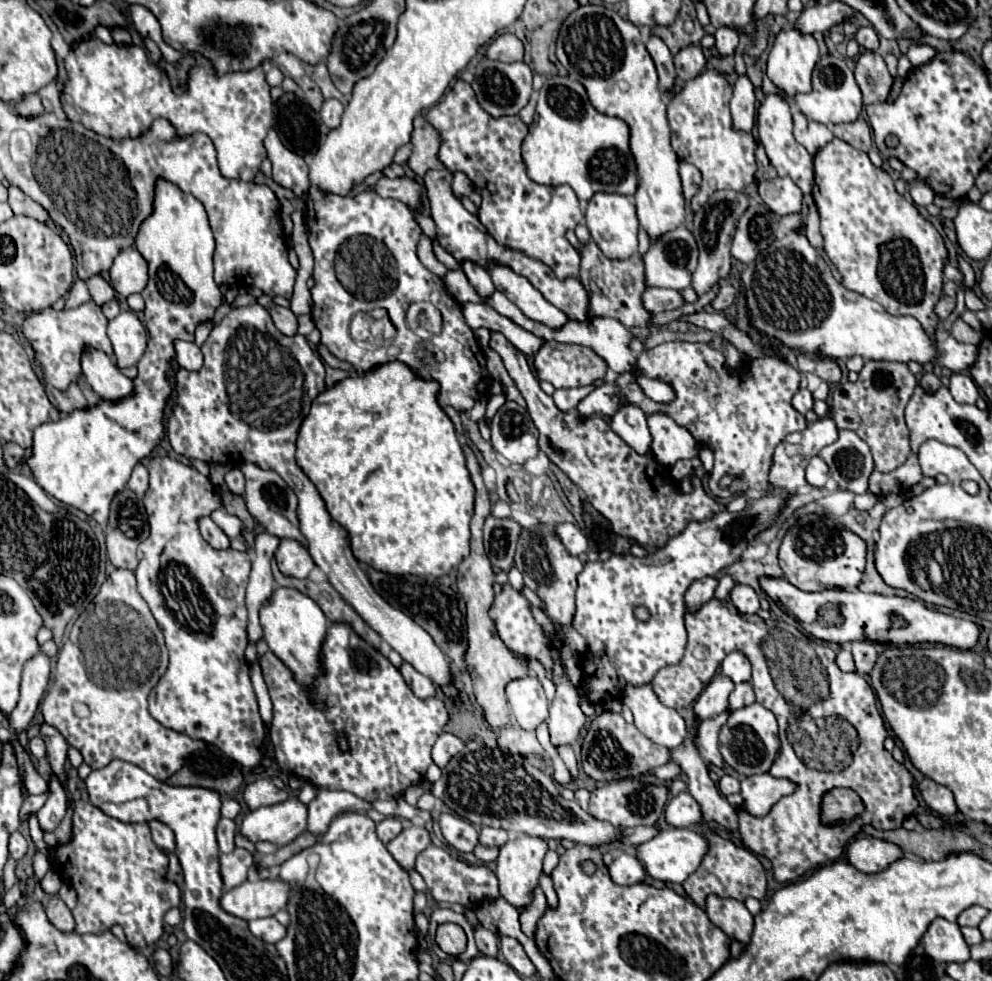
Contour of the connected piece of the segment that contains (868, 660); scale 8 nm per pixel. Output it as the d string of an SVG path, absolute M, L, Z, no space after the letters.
M858 640L858 642L850 642L850 650L854 656L856 672L860 672L860 674L870 672L870 668L874 666L874 660L878 658L874 644L870 640Z

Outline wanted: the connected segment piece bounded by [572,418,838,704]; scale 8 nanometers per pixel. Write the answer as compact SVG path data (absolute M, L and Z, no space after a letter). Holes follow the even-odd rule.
M822 418L812 424L808 424L802 432L788 434L784 440L800 440L802 454L788 452L784 440L776 446L772 456L772 468L768 472L768 490L746 504L746 508L740 512L728 512L720 510L714 516L702 520L702 522L690 522L684 532L674 536L666 548L660 548L646 558L636 558L632 554L614 554L606 562L586 562L582 574L578 576L578 590L576 590L576 614L574 614L574 628L586 638L588 652L586 660L582 662L582 686L586 688L586 696L590 702L604 702L612 698L622 696L624 684L646 684L654 678L654 674L668 666L678 664L682 660L688 634L684 628L684 612L686 612L686 600L684 594L688 586L706 576L716 576L720 570L732 566L740 560L740 554L746 550L746 546L754 540L756 534L764 532L766 528L774 526L778 520L778 514L784 510L786 500L798 492L800 486L806 486L806 474L804 474L804 458L816 456L824 446L830 444L830 440L838 438L838 428L832 418ZM636 606L646 606L650 612L648 622L640 622L634 616Z

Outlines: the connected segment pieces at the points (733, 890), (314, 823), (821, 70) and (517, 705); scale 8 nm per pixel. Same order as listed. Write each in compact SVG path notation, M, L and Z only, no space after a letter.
M696 826L692 828L698 836L702 836L708 844L708 852L704 854L700 866L682 882L682 888L686 892L686 896L698 906L698 908L706 908L706 898L710 894L718 896L718 898L734 898L744 902L746 898L756 898L756 900L764 900L766 896L766 888L768 888L768 880L766 880L766 872L762 868L762 864L758 862L758 858L744 846L736 846L732 840L726 840L714 832L710 832L704 826Z
M318 788L318 796L308 804L308 832L324 834L330 822L344 812L366 812L370 808L368 802L356 798L350 792L328 792Z
M830 54L822 56L814 68L812 92L796 94L794 102L808 120L822 122L822 124L850 122L850 120L856 120L862 112L862 92L854 80L854 72L846 66L844 58L834 58Z
M526 676L508 682L506 698L518 724L528 732L532 732L540 722L548 718L548 700L536 676Z

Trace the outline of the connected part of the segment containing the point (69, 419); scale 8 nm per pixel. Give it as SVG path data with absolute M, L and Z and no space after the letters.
M158 180L156 184L156 200L154 200L154 212L142 222L142 228L136 236L138 252L146 256L150 280L148 286L142 290L142 298L146 302L144 314L146 314L146 328L150 332L148 348L138 362L138 376L132 380L134 390L132 394L120 398L120 400L98 400L98 404L74 410L66 416L62 416L58 422L42 424L34 430L34 446L32 456L28 458L30 470L36 476L36 482L52 494L56 500L60 500L66 506L78 508L92 516L102 528L108 524L110 514L110 502L112 498L124 490L128 484L128 478L134 470L134 466L152 454L152 450L164 440L164 408L172 394L172 382L168 378L170 374L170 362L176 358L174 342L186 340L194 342L194 330L198 324L212 320L214 312L222 304L222 292L218 284L214 282L214 266L212 266L212 254L214 254L214 238L210 224L206 220L206 210L202 204L190 196L184 194L180 188L166 180Z

